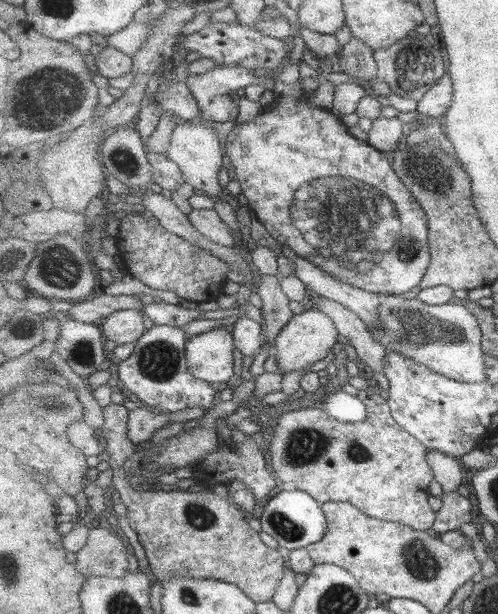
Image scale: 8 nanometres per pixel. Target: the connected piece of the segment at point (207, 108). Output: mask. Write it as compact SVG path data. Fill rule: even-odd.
M218 66L208 73L200 75L189 75L186 83L194 97L198 100L198 106L202 108L202 118L213 122L232 121L238 117L238 103L232 101L232 91L244 89L248 85L257 84L266 87L266 89L274 92L276 88L276 79L268 74L260 74L252 69L244 69L244 67L224 67Z

